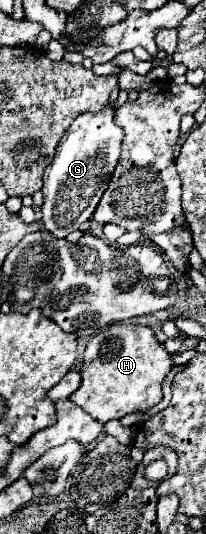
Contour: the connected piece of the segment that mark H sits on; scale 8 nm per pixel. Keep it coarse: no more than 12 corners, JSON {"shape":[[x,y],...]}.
{"shape":[[113,324],[69,396],[101,424],[163,400],[173,362],[151,328]]}

